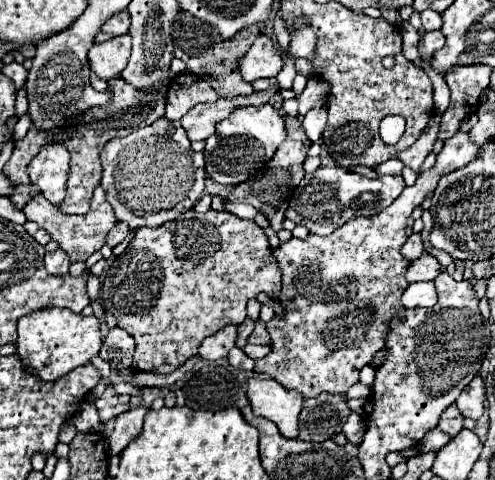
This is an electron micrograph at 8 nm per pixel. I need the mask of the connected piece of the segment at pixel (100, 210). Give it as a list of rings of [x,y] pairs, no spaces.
[[[102,186],[96,188],[90,212],[84,216],[66,216],[64,212],[60,212],[58,206],[50,204],[40,192],[22,208],[22,212],[26,214],[28,220],[36,222],[42,230],[46,230],[54,242],[58,242],[58,246],[68,254],[70,262],[84,262],[92,252],[100,250],[104,246],[104,238],[106,238],[108,230],[116,224],[116,216],[112,212],[112,206],[106,200]]]

